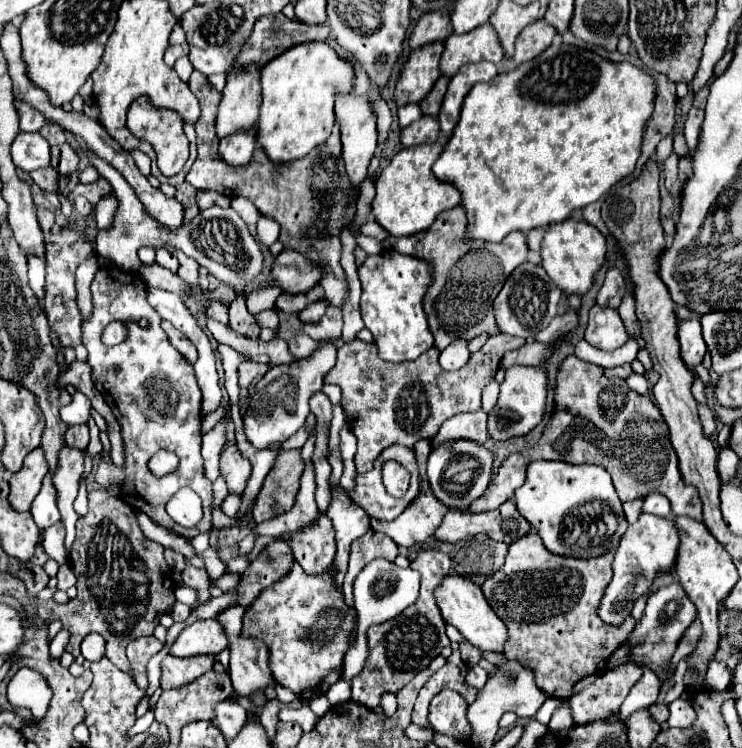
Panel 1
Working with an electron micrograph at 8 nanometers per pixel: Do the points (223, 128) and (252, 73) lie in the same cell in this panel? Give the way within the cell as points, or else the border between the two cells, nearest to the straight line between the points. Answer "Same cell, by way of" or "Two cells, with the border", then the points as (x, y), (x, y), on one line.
Same cell, by way of (226, 121), (236, 95)

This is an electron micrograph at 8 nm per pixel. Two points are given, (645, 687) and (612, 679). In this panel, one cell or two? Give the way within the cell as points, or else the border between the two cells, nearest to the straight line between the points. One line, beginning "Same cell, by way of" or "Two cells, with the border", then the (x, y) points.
Two cells, with the border (619, 710), (624, 700), (628, 696), (631, 688), (640, 680), (642, 676), (642, 669), (640, 666)

